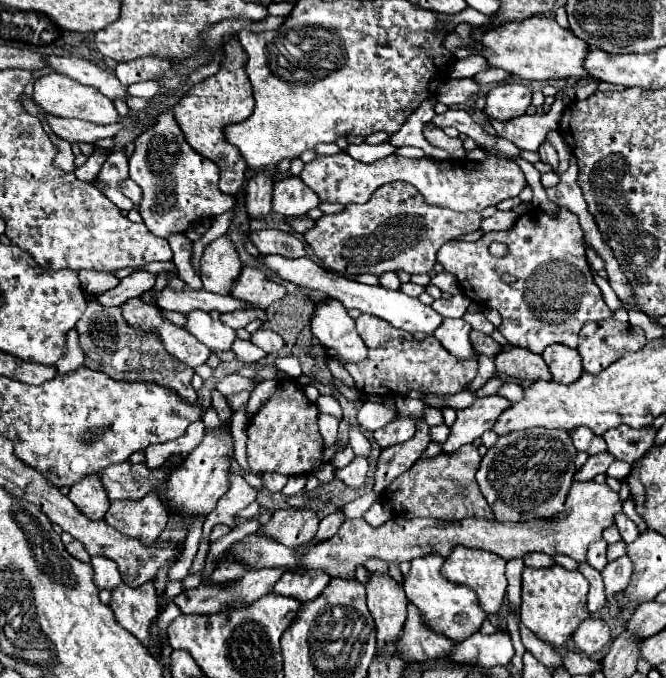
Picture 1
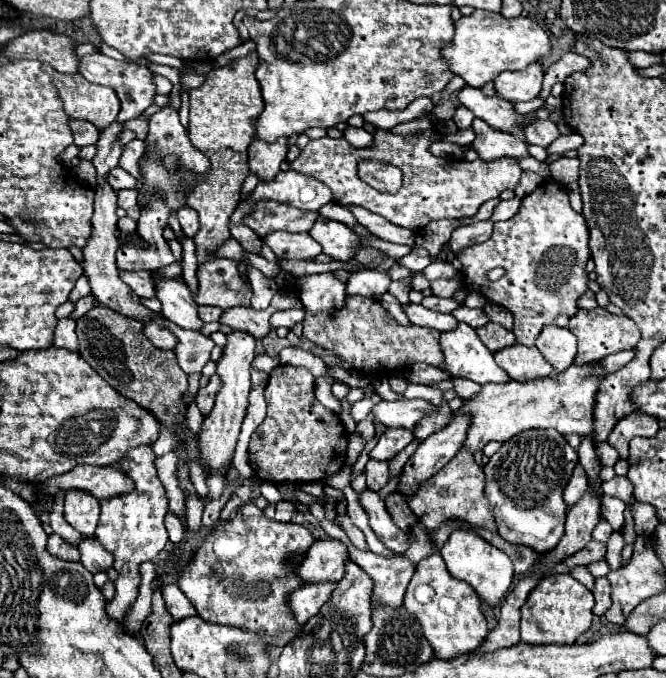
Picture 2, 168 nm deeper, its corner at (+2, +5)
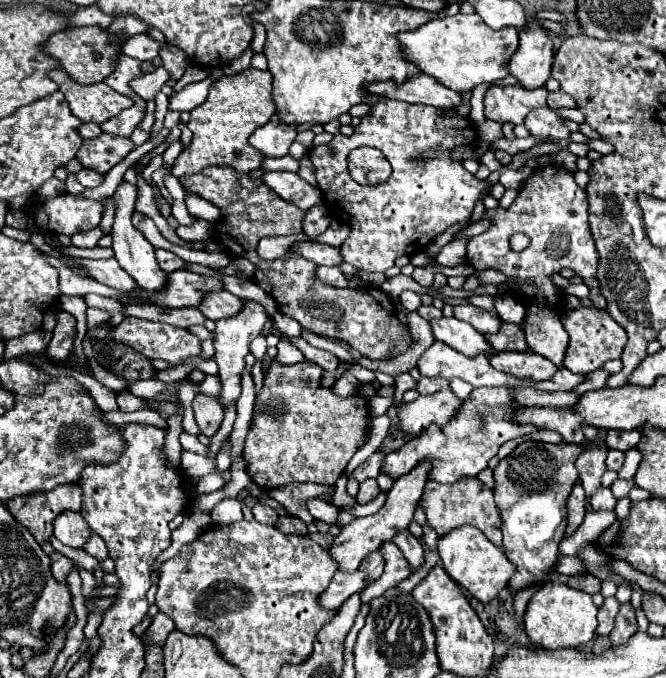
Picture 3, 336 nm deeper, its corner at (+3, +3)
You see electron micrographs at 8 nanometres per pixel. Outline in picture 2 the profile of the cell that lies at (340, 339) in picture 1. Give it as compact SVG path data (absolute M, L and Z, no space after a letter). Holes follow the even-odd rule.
M333 272L301 276L297 280L297 292L309 312L335 312L345 304L345 282Z

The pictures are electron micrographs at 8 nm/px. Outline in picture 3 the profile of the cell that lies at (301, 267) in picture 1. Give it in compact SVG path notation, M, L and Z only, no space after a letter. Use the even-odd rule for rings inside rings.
M442 316L440 320L432 320L430 326L436 340L442 340L444 344L452 346L462 354L484 354L490 350L484 336L474 330L468 322Z

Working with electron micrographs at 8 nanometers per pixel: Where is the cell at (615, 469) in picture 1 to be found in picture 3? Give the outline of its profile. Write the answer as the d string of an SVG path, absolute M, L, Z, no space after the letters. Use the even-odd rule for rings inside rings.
M632 448L632 450L624 452L624 456L626 456L626 460L624 460L622 470L618 472L618 478L628 478L628 480L632 480L634 474L636 474L636 470L638 470L638 464L640 464L642 454L640 454L636 448Z

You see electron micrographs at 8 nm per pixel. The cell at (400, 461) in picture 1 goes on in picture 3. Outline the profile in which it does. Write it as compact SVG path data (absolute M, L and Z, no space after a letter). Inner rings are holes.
M368 478L368 480L364 480L360 484L360 490L358 490L356 500L358 500L358 504L366 504L366 502L374 500L378 496L378 492L380 492L380 486L378 486L376 478Z

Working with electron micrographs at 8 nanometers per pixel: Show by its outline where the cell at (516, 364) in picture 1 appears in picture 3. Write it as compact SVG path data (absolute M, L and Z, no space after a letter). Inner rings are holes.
M496 352L490 356L490 364L500 370L508 372L518 378L530 380L548 380L558 370L550 360L544 360L536 352Z

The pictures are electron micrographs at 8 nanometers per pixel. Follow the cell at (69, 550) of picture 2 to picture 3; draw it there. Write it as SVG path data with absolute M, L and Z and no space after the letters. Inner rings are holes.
M60 552L50 554L50 560L52 560L52 574L54 574L56 580L64 580L74 568L74 562L68 556L60 554Z

